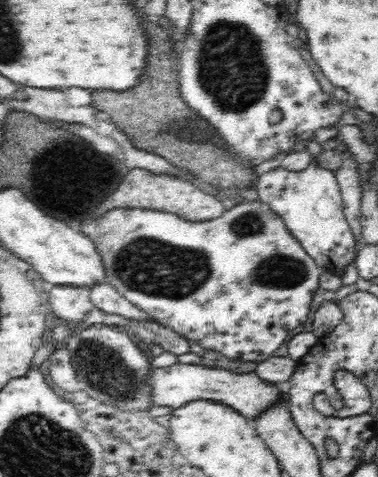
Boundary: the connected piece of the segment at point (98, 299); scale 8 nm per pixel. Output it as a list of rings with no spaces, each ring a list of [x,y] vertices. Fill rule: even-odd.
[[[108,282],[96,284],[90,289],[91,302],[94,307],[108,314],[116,314],[126,319],[149,320],[150,316],[133,306],[126,298],[116,291],[116,288]]]

